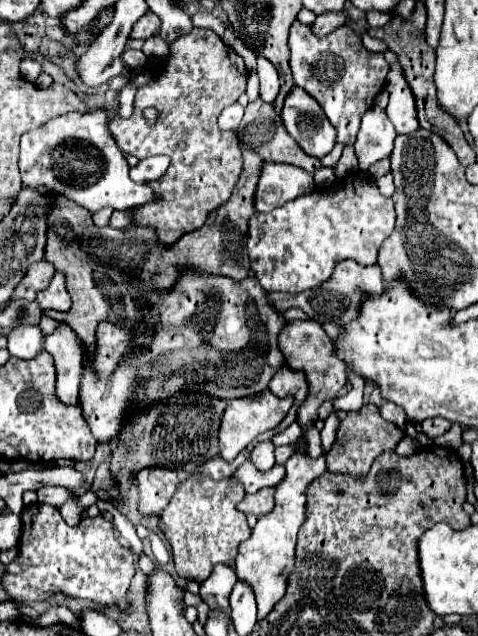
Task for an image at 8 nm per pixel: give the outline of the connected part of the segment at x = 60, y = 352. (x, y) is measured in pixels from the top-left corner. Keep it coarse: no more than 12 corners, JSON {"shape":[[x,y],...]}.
{"shape":[[59,322],[45,338],[57,368],[57,396],[79,402],[85,350]]}

